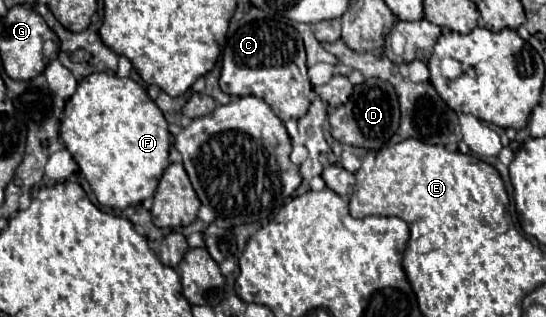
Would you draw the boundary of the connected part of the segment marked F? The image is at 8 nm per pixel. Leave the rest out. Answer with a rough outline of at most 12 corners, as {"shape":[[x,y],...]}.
{"shape":[[91,73],[61,139],[97,201],[153,197],[169,165],[161,109]]}

